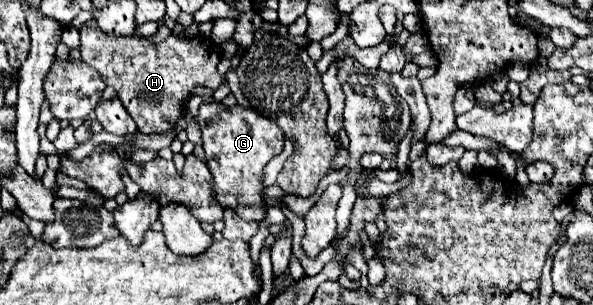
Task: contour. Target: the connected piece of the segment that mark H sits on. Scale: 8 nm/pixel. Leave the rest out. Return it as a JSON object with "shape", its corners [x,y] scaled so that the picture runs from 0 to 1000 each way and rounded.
{"shape":[[[159,66],[135,85],[135,184],[138,197],[169,236],[175,269],[196,289],[209,354],[226,387],[233,433],[239,439],[283,439],[293,433],[297,400],[310,380],[314,321],[331,289],[364,295],[378,249],[368,243],[368,157],[358,125],[341,111],[327,125],[283,118],[270,144],[256,144],[243,118],[189,125],[169,105]]]}

